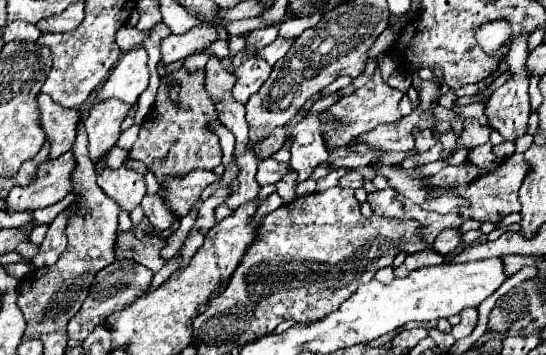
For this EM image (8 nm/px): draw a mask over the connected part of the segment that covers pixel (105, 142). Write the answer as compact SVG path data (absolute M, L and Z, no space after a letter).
M120 99L96 101L94 107L90 109L84 127L90 141L88 143L90 159L94 163L98 163L98 159L116 145L120 137L120 125L130 109L132 107L128 103L120 103Z

